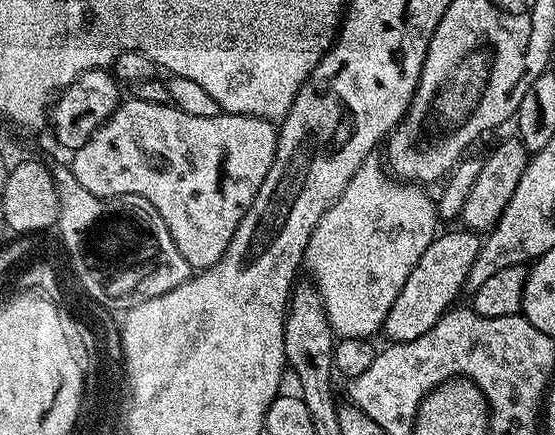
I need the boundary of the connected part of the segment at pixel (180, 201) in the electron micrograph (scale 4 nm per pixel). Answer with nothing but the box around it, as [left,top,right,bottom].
[69,98,276,270]

